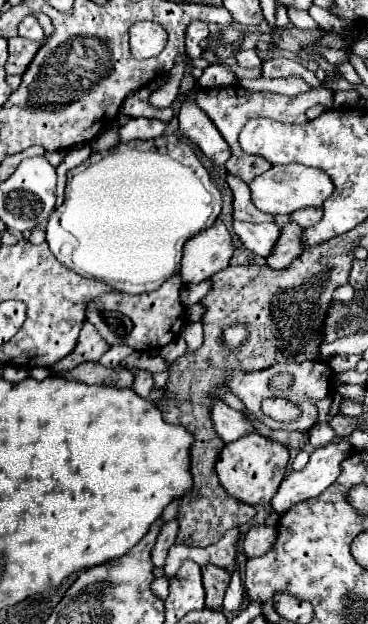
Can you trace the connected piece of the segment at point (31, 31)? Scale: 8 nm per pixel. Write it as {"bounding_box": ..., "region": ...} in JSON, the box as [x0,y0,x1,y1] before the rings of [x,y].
{"bounding_box":[18,16,44,40],"region":[[[26,16],[18,26],[18,36],[30,38],[30,40],[44,40],[44,32],[34,16]]]}

